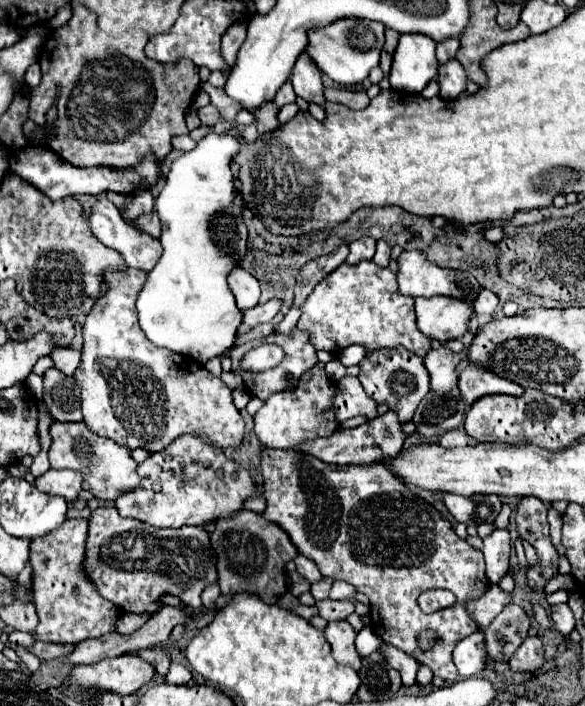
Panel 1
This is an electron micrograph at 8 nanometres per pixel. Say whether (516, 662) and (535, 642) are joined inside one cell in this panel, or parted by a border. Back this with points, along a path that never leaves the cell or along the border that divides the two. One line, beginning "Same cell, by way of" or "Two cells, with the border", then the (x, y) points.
Same cell, by way of (528, 661)

